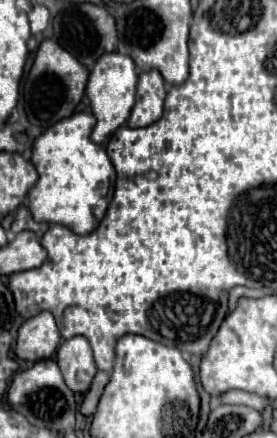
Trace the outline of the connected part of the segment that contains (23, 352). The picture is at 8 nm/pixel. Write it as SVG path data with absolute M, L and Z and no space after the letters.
M40 312L34 318L28 318L16 338L16 356L20 360L38 362L50 358L60 344L60 330L50 312Z

